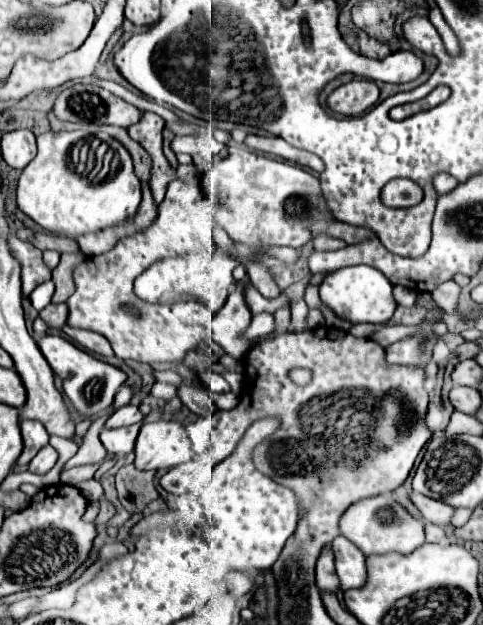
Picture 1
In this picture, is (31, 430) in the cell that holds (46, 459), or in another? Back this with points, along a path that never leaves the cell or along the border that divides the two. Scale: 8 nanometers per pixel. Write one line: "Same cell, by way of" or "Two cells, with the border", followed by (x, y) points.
Two cells, with the border (29, 464), (32, 462), (32, 459), (38, 454), (38, 451), (40, 451), (42, 447), (45, 447), (48, 444)

